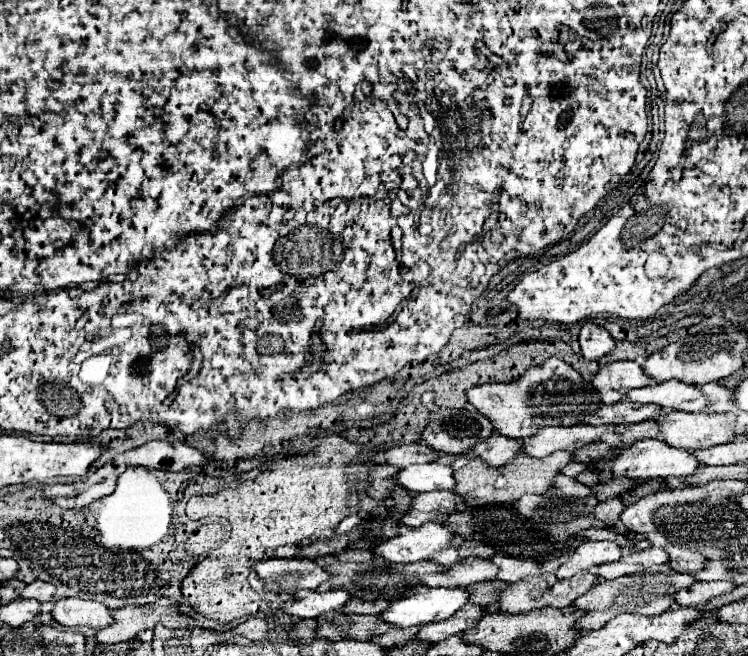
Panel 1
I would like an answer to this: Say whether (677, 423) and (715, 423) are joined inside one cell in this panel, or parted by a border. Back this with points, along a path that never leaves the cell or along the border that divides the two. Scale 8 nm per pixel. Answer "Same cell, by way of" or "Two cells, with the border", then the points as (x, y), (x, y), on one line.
Same cell, by way of (696, 427)

